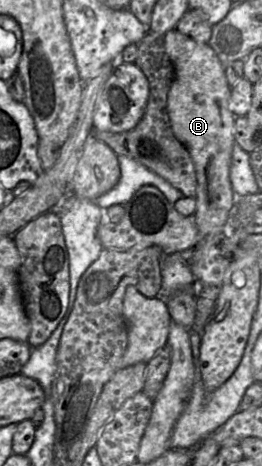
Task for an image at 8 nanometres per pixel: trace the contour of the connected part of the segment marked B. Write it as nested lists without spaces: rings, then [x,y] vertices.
[[[176,28],[164,35],[164,43],[175,69],[168,94],[168,115],[174,135],[187,148],[195,166],[197,196],[194,217],[203,240],[210,233],[222,233],[234,205],[230,168],[236,116],[229,110],[231,86],[225,68],[208,43],[198,42]]]

